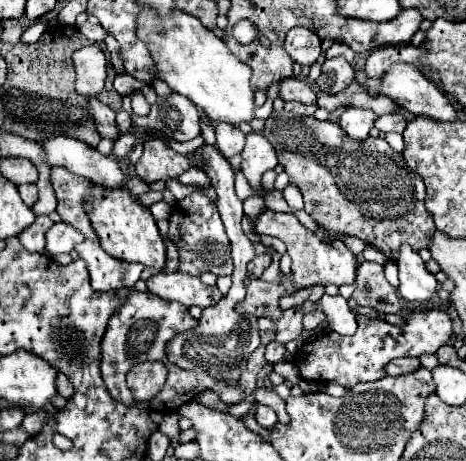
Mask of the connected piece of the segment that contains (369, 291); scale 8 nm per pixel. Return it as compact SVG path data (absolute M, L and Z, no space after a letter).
M361 262L357 268L357 288L353 300L359 306L377 310L379 314L397 314L401 310L399 292L387 282L383 266L375 262Z

